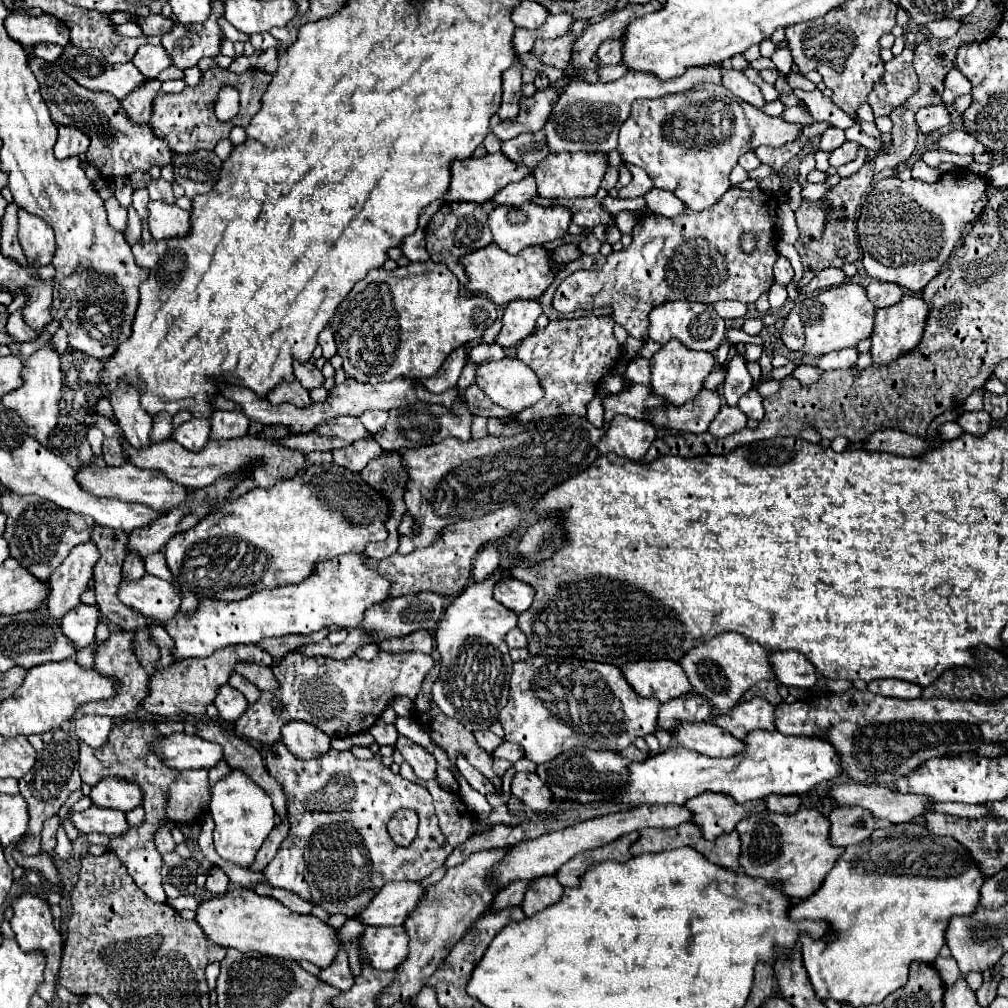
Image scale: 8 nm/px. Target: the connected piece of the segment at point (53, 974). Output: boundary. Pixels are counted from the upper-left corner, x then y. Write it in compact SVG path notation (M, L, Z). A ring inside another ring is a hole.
M23 892L21 896L17 896L13 902L11 902L11 908L13 908L13 918L9 920L11 922L11 928L15 932L15 940L19 942L21 950L29 952L29 950L43 950L47 954L47 966L45 966L45 982L43 986L37 990L37 994L45 1000L45 1002L51 1002L53 996L55 996L55 980L57 980L57 970L59 970L59 964L61 964L61 952L63 952L63 944L61 944L61 934L55 930L53 926L53 916L51 916L51 910L49 910L49 904L39 898L39 896L33 896L29 892Z

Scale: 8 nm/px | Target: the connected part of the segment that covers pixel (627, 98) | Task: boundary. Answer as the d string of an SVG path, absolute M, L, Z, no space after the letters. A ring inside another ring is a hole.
M707 66L707 70L687 70L683 78L675 78L675 82L655 82L655 78L647 78L647 74L631 74L627 72L623 78L607 84L589 84L583 80L571 82L565 92L555 102L551 118L545 124L547 144L551 152L611 152L617 150L617 132L623 120L627 120L631 104L639 98L661 98L665 94L685 92L699 82L719 84L721 66Z

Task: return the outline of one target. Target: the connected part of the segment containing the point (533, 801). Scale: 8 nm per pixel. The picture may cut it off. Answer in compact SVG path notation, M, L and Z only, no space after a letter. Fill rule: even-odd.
M517 772L511 784L513 796L517 796L523 804L527 804L533 812L545 810L553 802L551 790L541 782L541 778L533 772Z

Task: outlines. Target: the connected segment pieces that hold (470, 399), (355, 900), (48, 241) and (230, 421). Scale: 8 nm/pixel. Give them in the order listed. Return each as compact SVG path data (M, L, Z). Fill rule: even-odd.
M475 384L473 386L469 386L465 392L463 392L463 396L465 396L465 400L467 400L467 406L469 406L469 410L475 414L475 416L485 416L485 418L505 418L505 416L509 416L511 412L507 412L507 410L503 410L501 406L495 406L485 394L483 394L483 390L479 390Z
M279 740L265 756L267 772L281 784L287 796L289 810L289 836L283 840L275 860L263 870L265 880L275 888L295 892L299 898L321 906L329 914L345 914L353 918L371 902L371 898L387 882L417 882L427 878L433 870L441 868L445 858L453 852L447 844L443 830L439 828L433 798L419 784L407 782L399 774L393 774L381 760L359 760L351 752L329 750L325 756L313 760L295 758L289 748ZM399 808L411 808L419 814L419 832L409 846L399 846L387 832L387 822Z
M19 210L19 244L27 258L27 264L41 268L51 262L55 254L55 234L41 218Z
M215 410L211 414L211 440L239 438L249 432L249 418L243 412Z

